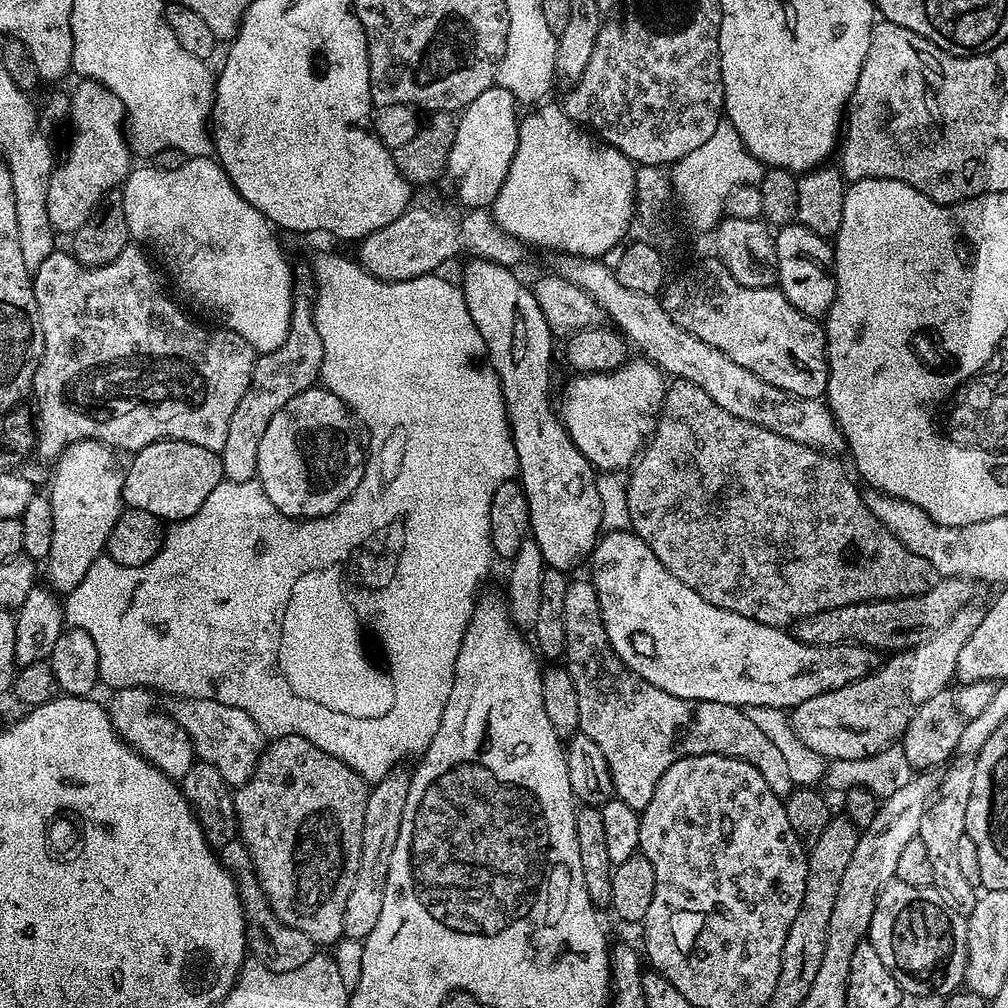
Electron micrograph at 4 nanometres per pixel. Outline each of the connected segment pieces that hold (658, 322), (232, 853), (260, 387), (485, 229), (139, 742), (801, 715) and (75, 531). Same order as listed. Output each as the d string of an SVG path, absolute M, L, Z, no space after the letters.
M574 256L561 259L559 275L574 282L574 286L582 286L602 306L617 329L626 337L627 343L636 344L637 353L651 360L661 372L669 377L694 382L694 386L702 386L706 394L722 410L730 410L734 418L742 418L746 422L754 422L763 428L774 430L774 434L782 434L782 438L790 438L794 442L802 442L806 446L816 448L829 454L843 453L846 441L836 425L836 419L823 399L802 398L782 390L778 386L770 386L770 382L762 382L758 374L746 370L746 366L738 366L734 358L728 358L714 346L694 338L670 314L666 314L659 295L638 294L638 290L626 290L622 282L618 282L615 271L604 265L600 258Z
M237 838L226 842L226 846L219 848L218 855L222 867L229 869L236 881L238 898L242 902L244 911L244 925L248 939L247 951L251 955L253 952L256 955L253 957L259 963L265 964L271 972L293 972L298 970L298 966L306 966L306 962L310 962L310 958L314 955L312 940L306 938L302 930L294 930L294 926L286 926L286 922L282 922L278 914L274 914L258 882L256 872L252 869L250 850L246 850L246 846Z
M297 279L294 284L295 296L292 302L292 321L290 334L278 350L257 355L252 371L252 381L242 394L242 402L230 417L230 430L226 430L226 446L220 453L224 479L230 482L250 482L257 479L258 445L262 443L262 434L270 426L270 418L298 394L313 387L320 380L322 370L322 338L318 338L318 326L314 326L312 305L314 288L307 279Z
M428 200L425 204L413 203L398 218L394 218L394 222L390 222L390 226L382 226L382 230L374 230L359 241L360 256L358 255L358 262L371 276L390 282L402 282L419 276L431 276L440 263L446 262L446 258L463 257L463 252L469 252L467 254L469 257L493 260L495 264L501 264L511 269L515 269L516 264L523 262L525 249L496 225L491 211L472 210L464 215L468 216L460 217L450 205L443 204L440 200Z
M137 686L134 688L118 688L106 700L108 717L114 730L148 763L162 770L167 776L177 782L186 778L186 770L196 763L196 751L192 748L190 738L182 726L167 711L156 709L156 700L149 689Z
M972 602L963 604L954 618L942 626L942 630L921 644L889 655L885 664L883 661L857 684L847 684L833 692L823 692L818 694L818 698L810 698L791 709L792 728L798 738L802 738L810 750L828 762L876 756L884 748L895 745L903 737L918 706L922 706L926 698L934 698L934 694L945 691L949 687L948 683L953 683L958 654L966 638L978 630L978 622L982 622L984 617L984 608L975 608L974 605Z
M79 440L69 444L64 453L55 461L56 473L52 476L52 489L46 492L50 506L54 510L54 538L50 541L47 587L57 594L73 592L86 578L86 570L101 556L105 555L108 539L118 522L122 511L124 495L124 472L122 464L116 461L117 453L107 444L97 440Z

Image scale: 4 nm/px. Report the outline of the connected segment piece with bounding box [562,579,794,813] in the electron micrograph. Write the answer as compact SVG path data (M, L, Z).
M573 579L569 583L562 618L566 630L562 660L578 690L580 732L589 736L602 749L602 754L606 754L615 799L626 802L626 806L630 806L635 812L643 812L654 794L654 786L658 786L658 778L662 778L662 774L666 774L666 770L670 770L674 762L702 754L718 754L750 762L750 766L754 766L754 770L758 770L762 778L766 778L766 786L770 786L774 794L781 798L791 794L794 785L784 756L776 749L774 742L770 742L770 738L766 738L766 734L762 734L762 730L758 730L758 726L750 722L747 711L736 708L733 704L683 700L674 694L666 694L666 690L658 690L658 686L646 682L620 661L606 638L606 626L602 622L598 594L587 579Z

